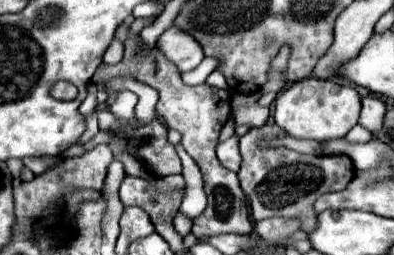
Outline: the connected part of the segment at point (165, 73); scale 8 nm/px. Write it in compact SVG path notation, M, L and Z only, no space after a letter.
M140 35L136 37L136 53L128 61L116 63L116 65L106 65L102 63L96 73L94 73L94 83L106 83L112 77L122 77L122 75L132 75L136 81L154 87L160 93L158 101L158 117L164 119L166 127L176 129L182 135L182 147L190 153L190 157L198 163L202 169L204 177L204 191L208 195L208 207L202 217L194 219L192 233L196 237L212 237L220 233L250 233L252 231L252 219L250 219L250 209L246 195L240 189L238 175L228 171L226 167L220 165L216 157L216 145L218 145L218 135L224 123L230 117L230 91L228 89L218 89L210 87L208 83L190 87L182 81L178 69L174 65L166 65L166 57L158 53L158 49L144 49L144 43Z

